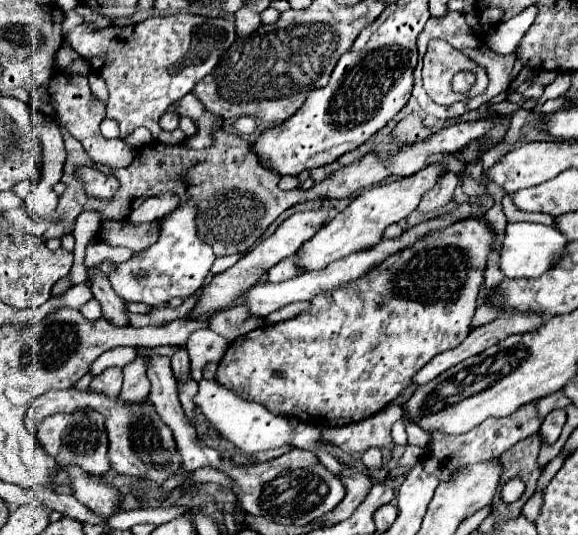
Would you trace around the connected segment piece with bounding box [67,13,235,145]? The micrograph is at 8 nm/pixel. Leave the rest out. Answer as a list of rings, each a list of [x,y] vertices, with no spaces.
[[[193,13],[155,15],[135,25],[109,25],[97,31],[87,31],[79,25],[67,33],[67,41],[89,61],[93,73],[105,79],[109,87],[107,117],[119,123],[121,137],[143,125],[153,133],[153,141],[179,145],[185,141],[185,133],[159,129],[159,115],[219,65],[223,53],[235,41],[235,23],[225,17],[201,17]]]

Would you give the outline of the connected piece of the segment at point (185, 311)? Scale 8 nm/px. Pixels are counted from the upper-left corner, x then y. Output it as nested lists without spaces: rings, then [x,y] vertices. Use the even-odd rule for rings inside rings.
[[[195,295],[187,297],[187,299],[183,301],[183,305],[177,307],[177,309],[171,309],[171,307],[163,305],[163,307],[159,307],[159,309],[151,309],[151,311],[145,313],[145,315],[137,315],[137,313],[129,313],[129,311],[127,311],[127,317],[129,317],[131,325],[163,327],[163,325],[167,325],[167,323],[171,323],[171,321],[175,321],[175,319],[183,319],[185,315],[189,315],[189,311],[193,309],[193,305],[195,305]]]

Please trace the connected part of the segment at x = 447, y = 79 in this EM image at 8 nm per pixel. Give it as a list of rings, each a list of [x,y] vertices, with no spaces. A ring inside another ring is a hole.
[[[433,39],[427,47],[427,53],[423,57],[423,85],[427,95],[443,105],[451,105],[457,103],[459,93],[451,91],[451,79],[457,71],[461,69],[469,69],[476,75],[475,87],[463,95],[465,97],[475,97],[485,93],[485,89],[489,84],[489,79],[485,67],[477,65],[475,61],[471,61],[467,55],[459,53],[453,45],[449,45],[447,41],[439,41]],[[429,83],[429,85],[427,85]],[[449,101],[449,103],[447,103]]]

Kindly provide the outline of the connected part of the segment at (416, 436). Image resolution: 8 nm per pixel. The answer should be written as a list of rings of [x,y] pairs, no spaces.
[[[405,419],[403,423],[405,423],[405,429],[407,429],[407,439],[409,439],[409,443],[427,449],[427,445],[431,443],[429,433],[425,433],[425,431],[423,431],[415,421],[411,421],[411,419]]]

